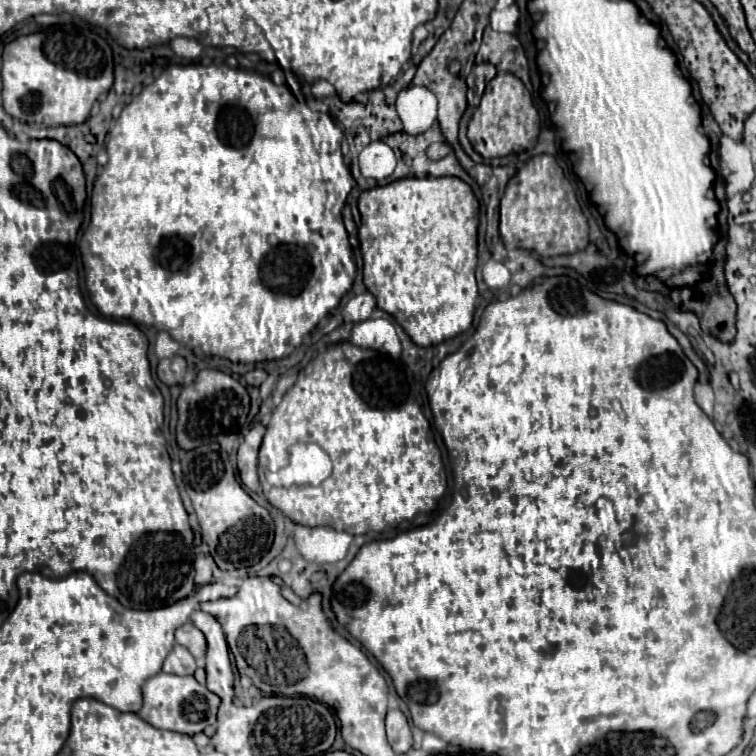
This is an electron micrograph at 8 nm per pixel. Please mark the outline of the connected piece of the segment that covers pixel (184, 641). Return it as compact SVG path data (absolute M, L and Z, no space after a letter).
M190 622L182 624L176 630L176 642L186 646L192 652L192 656L200 662L200 666L204 664L204 658L206 658L206 638L194 624L190 624Z

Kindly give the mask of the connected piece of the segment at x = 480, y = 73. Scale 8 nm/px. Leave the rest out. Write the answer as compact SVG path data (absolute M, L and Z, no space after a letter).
M490 63L476 64L473 73L475 75L474 90L479 96L482 96L487 83L497 74L496 67Z

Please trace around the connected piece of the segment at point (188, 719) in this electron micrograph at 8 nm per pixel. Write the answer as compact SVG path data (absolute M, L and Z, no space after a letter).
M160 672L144 682L142 694L144 694L144 706L138 712L138 716L148 724L152 724L154 728L194 736L198 732L204 732L206 726L216 722L220 698L206 686L198 684L194 676L176 676Z

